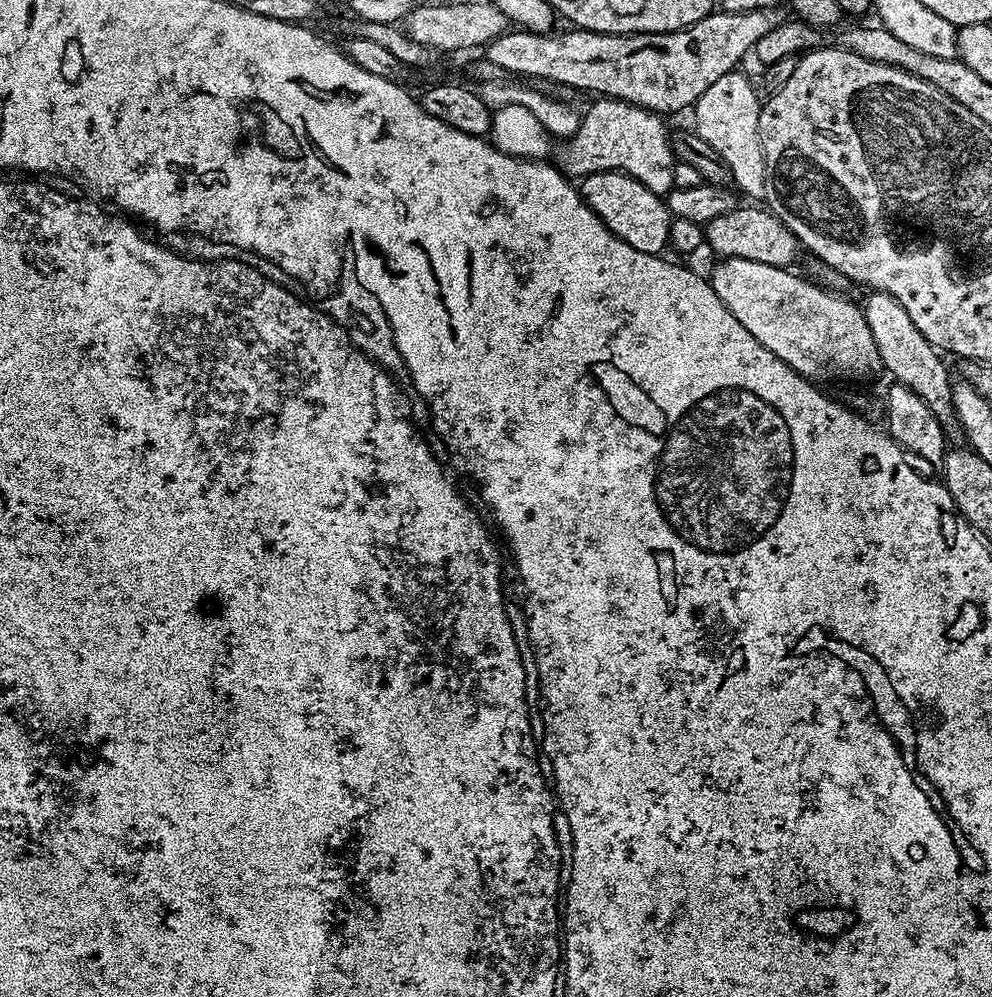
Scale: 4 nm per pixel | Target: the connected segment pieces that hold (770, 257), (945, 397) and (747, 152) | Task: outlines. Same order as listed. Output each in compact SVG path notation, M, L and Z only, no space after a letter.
M737 206L728 214L718 214L718 218L714 218L706 226L706 243L720 258L744 258L765 263L767 266L791 269L796 255L802 252L800 241L767 207L759 207Z
M875 290L867 293L868 297L862 301L863 314L866 322L869 324L870 332L874 336L874 343L878 346L878 352L881 355L883 371L892 375L891 379L902 386L910 386L910 390L914 390L914 394L918 394L918 398L922 398L922 402L926 402L926 406L930 406L930 410L934 412L938 418L938 422L944 427L945 433L952 434L957 431L956 411L952 405L952 385L953 377L948 377L948 368L944 365L945 357L930 343L925 336L918 330L918 326L914 326L914 322L910 322L910 314L906 314L906 310L902 310L902 302L898 302L890 294L878 292Z
M740 70L727 72L714 86L706 89L695 102L696 124L694 131L716 151L716 157L720 159L721 165L732 175L731 183L741 193L748 196L763 197L766 186L766 162L764 151L760 141L760 106L762 96L756 93L756 88L740 73Z

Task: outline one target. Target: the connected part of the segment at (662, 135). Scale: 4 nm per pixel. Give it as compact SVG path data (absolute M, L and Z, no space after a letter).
M596 98L593 101L588 113L583 113L577 132L567 143L557 143L560 145L554 157L556 167L569 178L583 178L592 172L622 171L638 178L654 194L667 197L673 189L677 159L672 154L670 128L664 125L665 117L637 104L627 104L625 100Z

